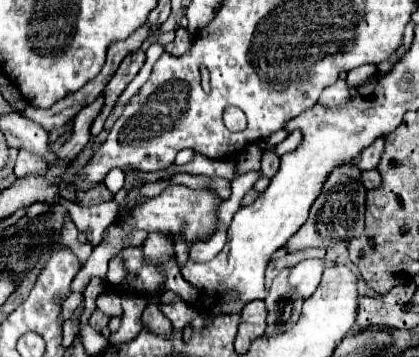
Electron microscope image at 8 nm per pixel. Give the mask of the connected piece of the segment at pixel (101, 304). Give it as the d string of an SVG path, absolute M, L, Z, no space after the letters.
M102 292L100 298L96 300L96 308L102 310L110 318L122 318L122 306L120 306L120 296L116 292Z

